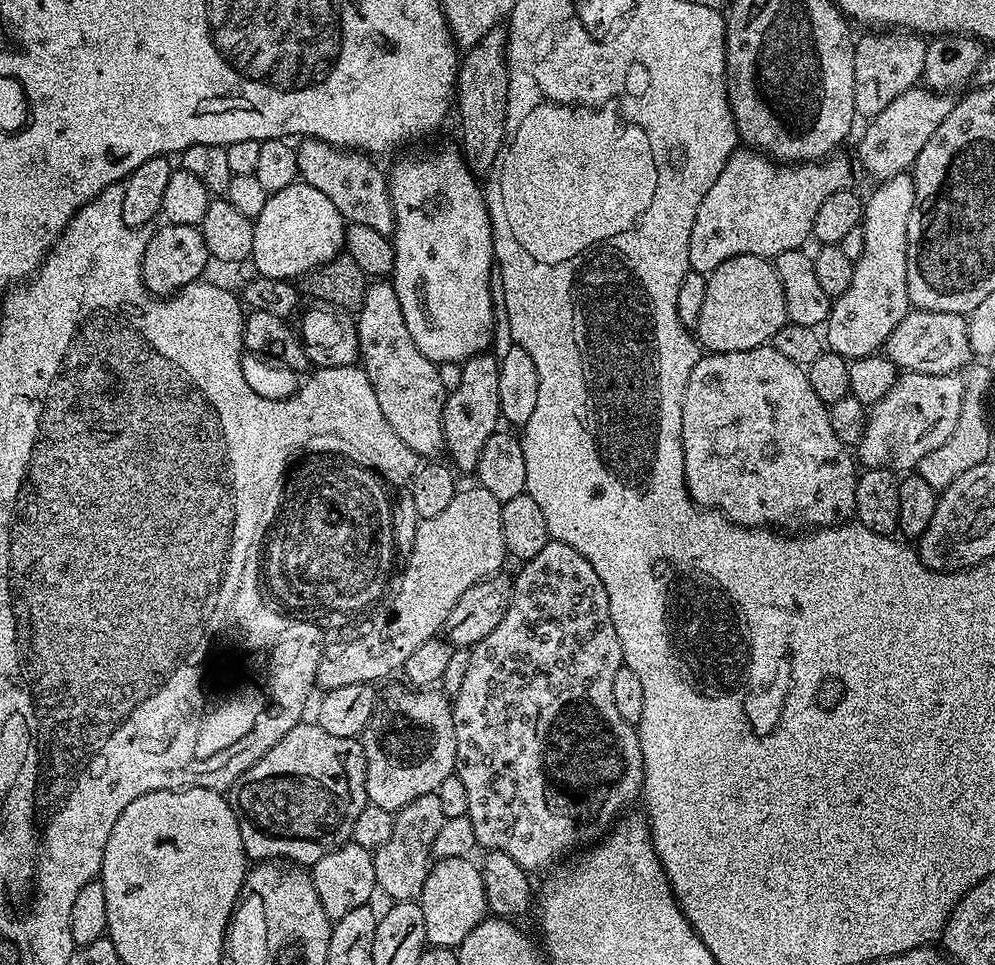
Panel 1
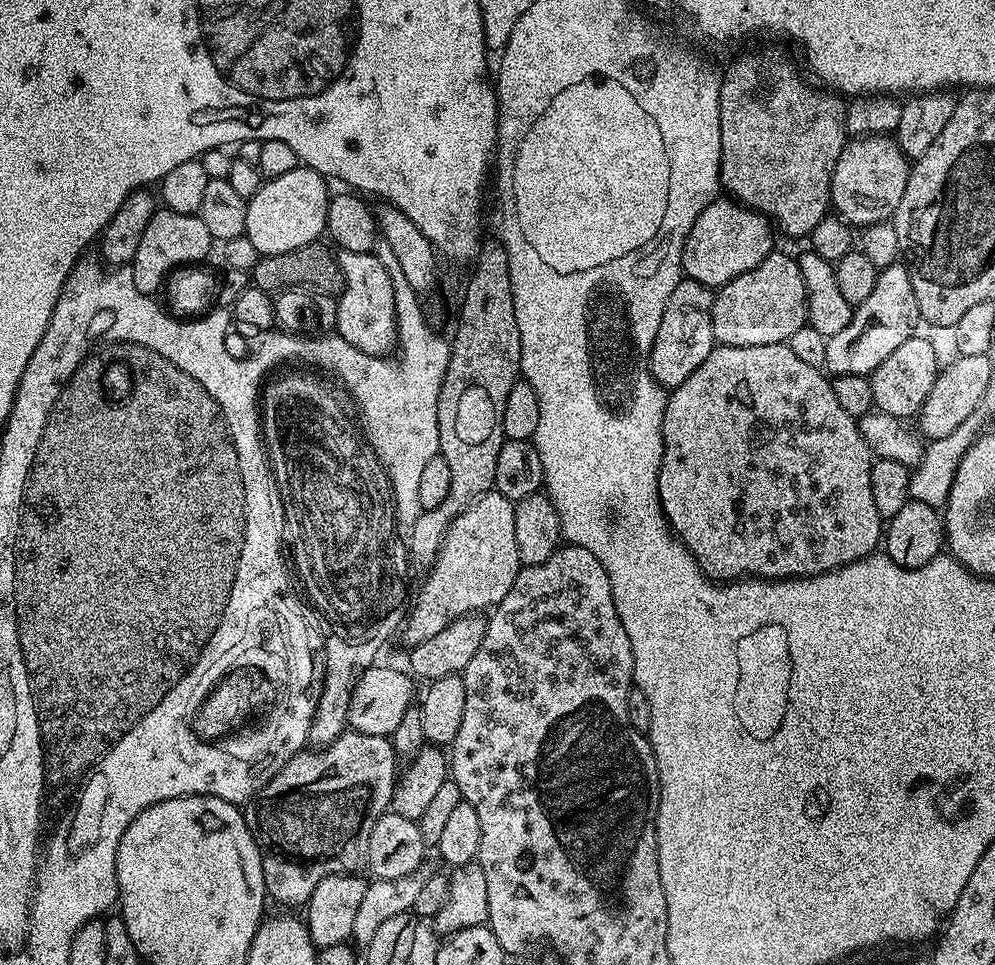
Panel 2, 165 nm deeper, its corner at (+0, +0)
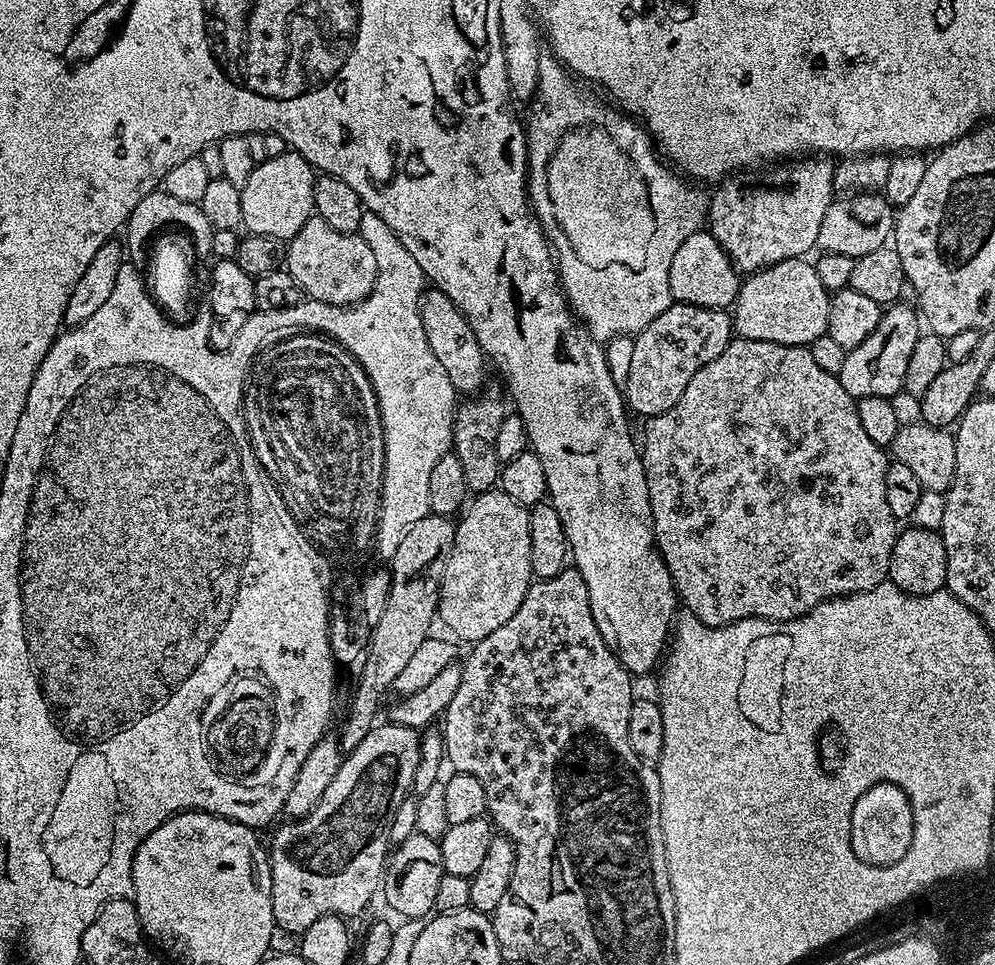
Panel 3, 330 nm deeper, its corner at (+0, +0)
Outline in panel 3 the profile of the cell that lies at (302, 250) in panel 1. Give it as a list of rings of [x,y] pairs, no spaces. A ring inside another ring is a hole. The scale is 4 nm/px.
[[[289,150],[286,154],[278,154],[278,158],[268,158],[261,164],[256,165],[256,169],[250,174],[246,186],[240,189],[242,198],[242,218],[243,227],[253,236],[269,236],[277,242],[287,242],[291,240],[302,226],[314,215],[314,186],[316,185],[317,173],[312,165],[306,162],[296,152]]]

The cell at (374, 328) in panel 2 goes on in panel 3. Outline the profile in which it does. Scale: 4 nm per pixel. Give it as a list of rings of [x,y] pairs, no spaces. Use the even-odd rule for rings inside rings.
[[[320,216],[310,217],[306,226],[287,241],[286,248],[286,270],[298,282],[305,297],[327,304],[351,306],[361,304],[376,285],[376,259],[363,235],[355,232],[342,234],[342,230],[334,230],[334,226],[322,222]]]

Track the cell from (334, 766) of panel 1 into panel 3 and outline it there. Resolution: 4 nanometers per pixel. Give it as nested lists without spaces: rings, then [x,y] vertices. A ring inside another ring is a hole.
[[[391,722],[377,723],[370,734],[341,759],[334,782],[326,786],[326,794],[318,798],[314,810],[295,822],[284,822],[288,824],[273,834],[272,848],[270,844],[272,909],[281,933],[302,934],[323,916],[356,916],[371,902],[372,895],[381,891],[384,866],[390,855],[390,822],[394,822],[394,813],[402,798],[412,791],[420,758],[420,737],[421,733],[415,728]]]

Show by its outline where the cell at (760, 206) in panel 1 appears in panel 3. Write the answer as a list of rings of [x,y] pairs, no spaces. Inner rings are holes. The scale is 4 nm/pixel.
[[[707,230],[690,234],[690,238],[686,238],[682,246],[678,246],[678,254],[674,254],[674,262],[670,262],[672,299],[681,304],[731,309],[736,302],[741,283],[741,273],[733,264],[731,257]]]

